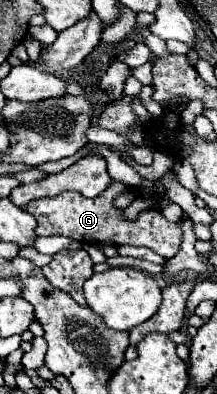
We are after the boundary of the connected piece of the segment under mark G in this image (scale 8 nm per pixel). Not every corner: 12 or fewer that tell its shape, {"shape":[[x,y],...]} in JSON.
{"shape":[[121,181],[87,199],[65,191],[25,205],[37,235],[93,245],[143,245],[173,257],[181,221],[157,209],[137,219],[113,201]]}

